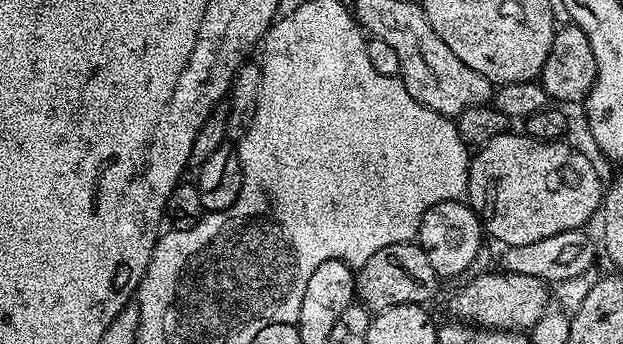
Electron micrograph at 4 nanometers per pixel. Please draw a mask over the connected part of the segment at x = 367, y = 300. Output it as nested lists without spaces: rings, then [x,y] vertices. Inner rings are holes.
[[[416,242],[383,246],[383,250],[375,250],[375,254],[371,254],[371,258],[367,258],[367,262],[355,272],[356,299],[373,314],[387,310],[391,306],[428,305],[428,300],[437,292],[437,284],[439,284],[439,277],[435,274],[435,269],[431,267],[431,261],[428,260],[427,254],[423,254],[421,245]]]

